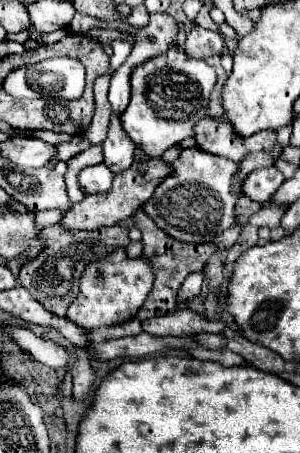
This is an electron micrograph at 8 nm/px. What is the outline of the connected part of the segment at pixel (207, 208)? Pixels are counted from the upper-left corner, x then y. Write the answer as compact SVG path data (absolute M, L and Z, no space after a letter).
M198 147L184 149L176 161L170 163L172 173L164 179L154 195L142 205L142 211L158 221L170 221L168 235L184 243L210 243L218 233L234 225L234 205L240 193L232 193L230 179L238 165L226 157L216 157Z

